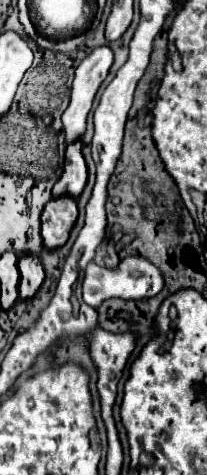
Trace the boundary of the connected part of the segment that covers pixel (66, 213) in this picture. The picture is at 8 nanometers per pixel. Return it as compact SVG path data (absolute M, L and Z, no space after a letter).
M72 196L52 198L42 210L44 246L50 250L62 246L68 240L76 218L78 218L76 198L72 198Z

